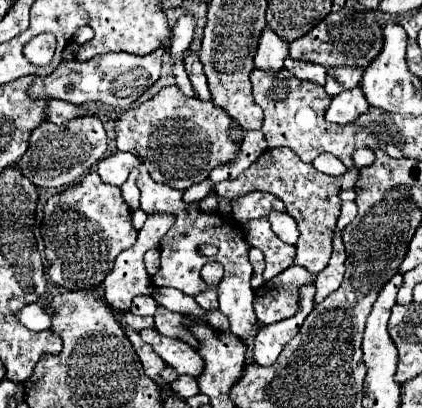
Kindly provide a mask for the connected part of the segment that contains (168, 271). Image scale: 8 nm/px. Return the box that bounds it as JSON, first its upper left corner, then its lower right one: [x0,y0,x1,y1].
[96,152,258,366]

